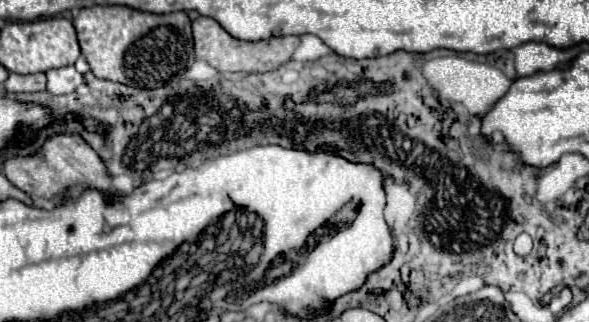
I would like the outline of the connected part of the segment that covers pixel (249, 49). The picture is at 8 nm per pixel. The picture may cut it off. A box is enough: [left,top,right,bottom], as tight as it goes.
[192,16,300,74]

